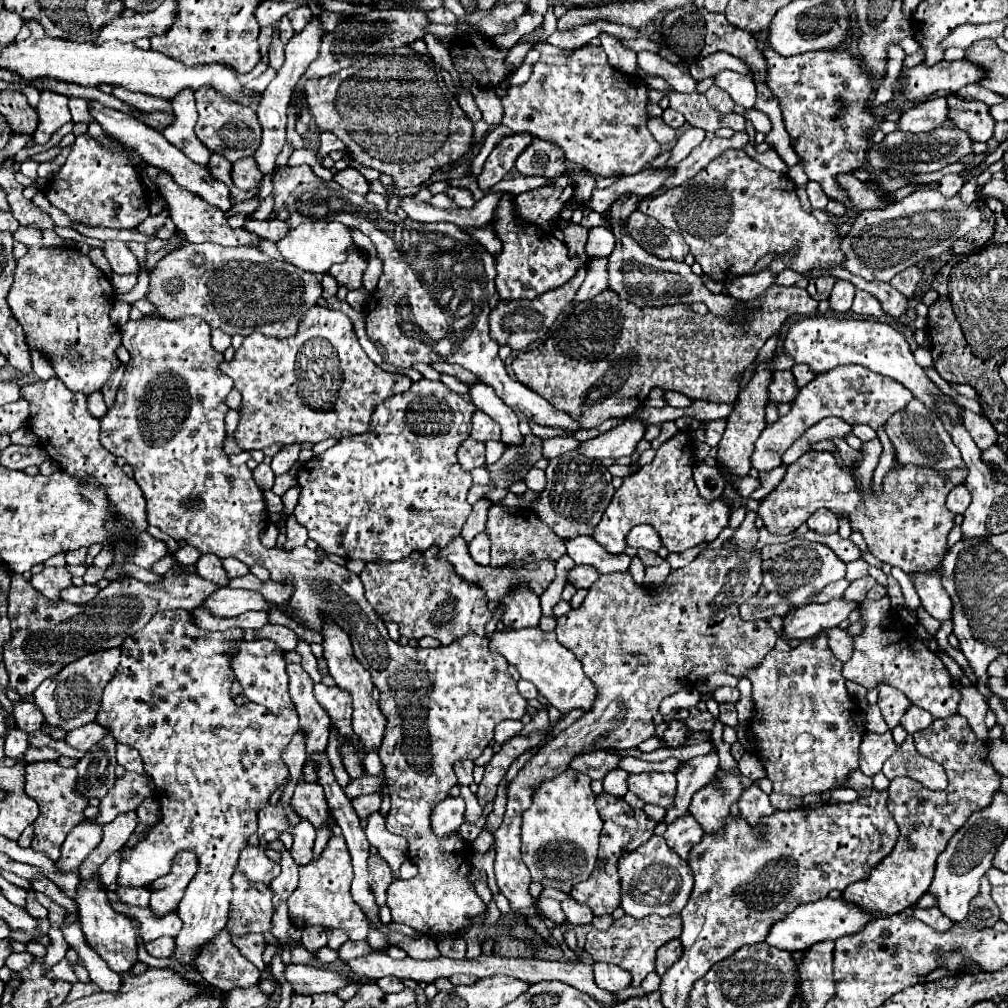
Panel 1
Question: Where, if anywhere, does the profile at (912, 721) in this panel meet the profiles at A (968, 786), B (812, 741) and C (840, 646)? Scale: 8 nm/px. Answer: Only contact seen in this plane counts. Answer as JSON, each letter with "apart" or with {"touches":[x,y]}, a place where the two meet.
{"A":{"touches":[923,728]},"B":"apart","C":"apart"}

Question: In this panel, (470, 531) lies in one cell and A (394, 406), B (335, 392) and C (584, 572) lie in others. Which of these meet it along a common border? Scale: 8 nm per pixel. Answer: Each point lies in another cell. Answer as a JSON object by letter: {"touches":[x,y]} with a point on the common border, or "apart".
{"A":{"touches":[465,520]},"B":"apart","C":"apart"}

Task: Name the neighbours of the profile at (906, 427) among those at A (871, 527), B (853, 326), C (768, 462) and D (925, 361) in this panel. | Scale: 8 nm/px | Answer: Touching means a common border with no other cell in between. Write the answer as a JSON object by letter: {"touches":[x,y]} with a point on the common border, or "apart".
{"A":{"touches":[932,467]},"B":{"touches":[925,405]},"C":{"touches":[899,410]},"D":"apart"}

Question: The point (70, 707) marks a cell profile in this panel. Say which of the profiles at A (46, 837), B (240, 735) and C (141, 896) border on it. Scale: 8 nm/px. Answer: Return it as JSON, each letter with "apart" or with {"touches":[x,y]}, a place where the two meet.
{"A":"apart","B":{"touches":[109,682]},"C":"apart"}

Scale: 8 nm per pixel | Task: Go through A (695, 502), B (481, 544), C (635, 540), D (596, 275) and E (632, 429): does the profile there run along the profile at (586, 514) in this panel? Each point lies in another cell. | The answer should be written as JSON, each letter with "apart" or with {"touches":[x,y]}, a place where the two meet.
{"A":{"touches":[603,512]},"B":"apart","C":"apart","D":"apart","E":{"touches":[588,457]}}

